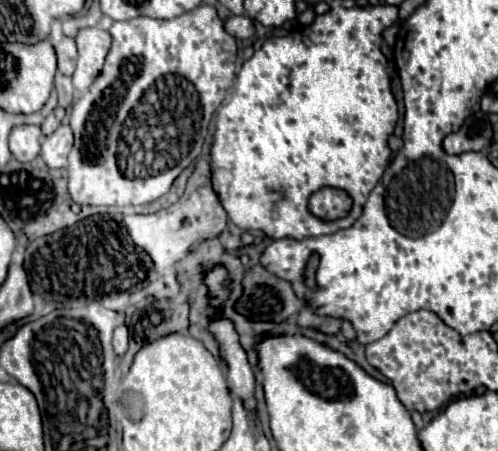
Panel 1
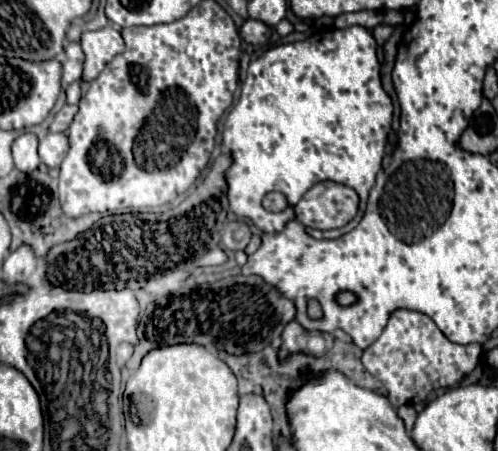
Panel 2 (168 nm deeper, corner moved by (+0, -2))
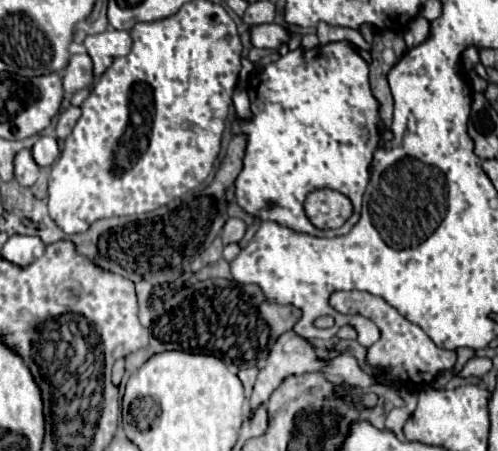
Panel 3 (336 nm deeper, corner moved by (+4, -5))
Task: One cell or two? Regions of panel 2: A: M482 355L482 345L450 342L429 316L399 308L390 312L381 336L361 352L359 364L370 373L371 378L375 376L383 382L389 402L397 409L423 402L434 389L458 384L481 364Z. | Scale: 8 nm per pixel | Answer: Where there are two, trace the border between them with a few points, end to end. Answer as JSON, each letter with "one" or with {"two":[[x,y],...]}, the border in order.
{"A":"one"}

